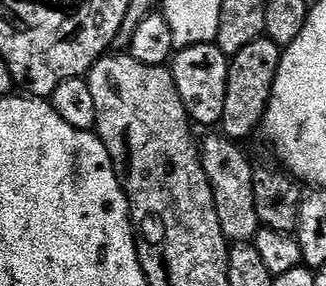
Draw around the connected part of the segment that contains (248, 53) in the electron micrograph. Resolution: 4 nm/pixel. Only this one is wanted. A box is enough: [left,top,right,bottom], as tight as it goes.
[220,36,283,140]

